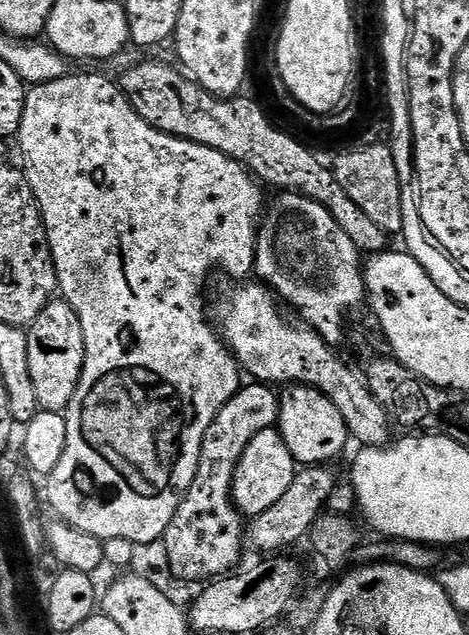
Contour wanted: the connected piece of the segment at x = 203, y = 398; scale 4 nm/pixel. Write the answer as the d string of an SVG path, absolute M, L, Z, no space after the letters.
M75 73L57 79L53 83L41 83L33 85L27 89L27 98L25 99L25 111L21 119L21 127L17 134L17 142L19 141L19 153L23 156L21 168L23 174L29 179L29 187L33 187L33 195L39 201L39 210L43 216L43 226L47 229L47 238L49 239L49 247L53 255L53 263L57 271L57 279L59 280L58 292L61 294L62 300L68 301L73 307L73 311L77 311L77 319L81 319L81 331L85 335L85 363L81 371L81 379L77 391L73 395L73 399L69 403L69 407L65 410L67 419L67 434L65 435L65 455L61 455L61 463L57 463L57 467L53 467L51 476L46 478L47 497L45 493L45 501L51 504L51 509L55 512L54 516L60 521L69 523L73 527L77 527L81 531L85 531L89 535L99 538L100 541L108 541L109 539L129 539L134 541L136 545L153 543L160 540L163 533L169 527L169 523L173 519L173 515L177 511L177 507L183 502L183 497L187 493L187 489L193 483L195 472L197 471L197 463L201 455L201 443L205 439L205 431L209 431L209 423L213 423L213 419L217 415L217 411L221 411L221 407L225 407L225 403L229 403L229 399L233 399L233 395L241 387L241 370L235 356L231 354L231 350L227 347L227 342L217 332L213 326L207 322L207 313L203 310L203 284L207 281L211 269L224 269L231 277L243 277L239 279L247 279L252 276L255 268L255 238L259 235L259 227L261 218L265 212L265 200L263 201L264 186L245 168L241 163L237 163L229 155L225 155L221 151L217 151L213 147L205 147L198 145L192 141L186 141L180 137L174 137L168 133L162 133L159 129L154 129L149 123L145 123L145 119L141 119L141 115L137 115L137 111L133 111L133 107L127 101L126 95L118 84L115 85L107 77L102 77L99 73Z

